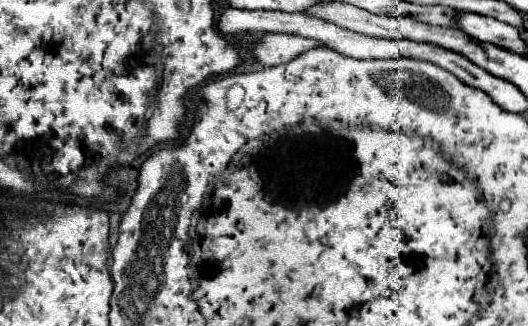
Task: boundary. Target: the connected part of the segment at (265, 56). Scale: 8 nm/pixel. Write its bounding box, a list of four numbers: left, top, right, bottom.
[253,33,323,67]

